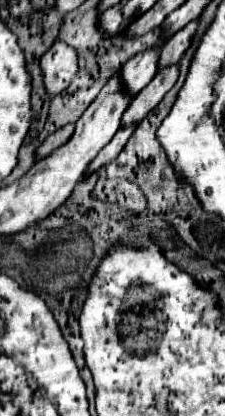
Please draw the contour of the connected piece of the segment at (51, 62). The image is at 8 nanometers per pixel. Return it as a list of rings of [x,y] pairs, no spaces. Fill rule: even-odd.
[[[57,41],[51,45],[51,49],[47,49],[47,53],[43,53],[39,67],[43,73],[45,91],[49,95],[57,95],[67,89],[77,73],[77,53],[73,47]]]

